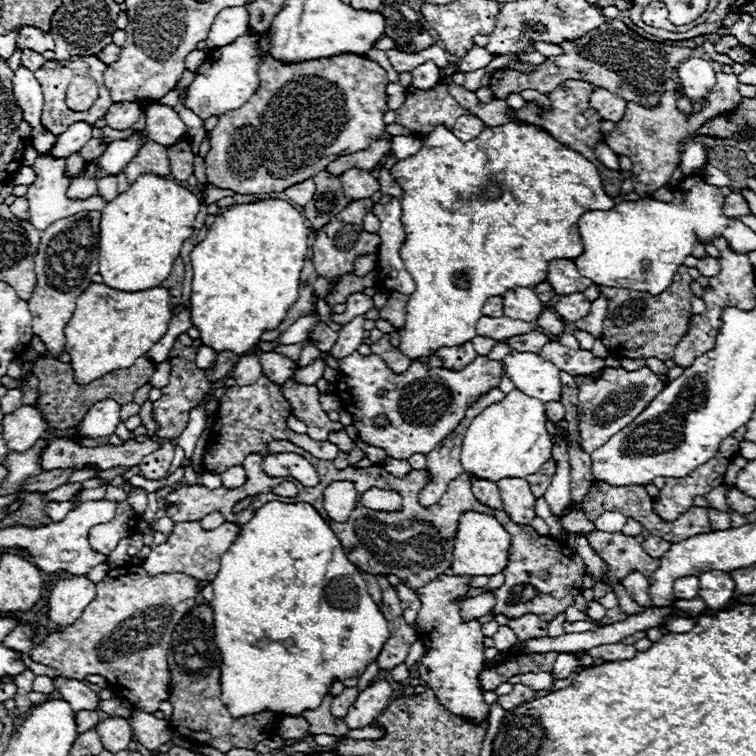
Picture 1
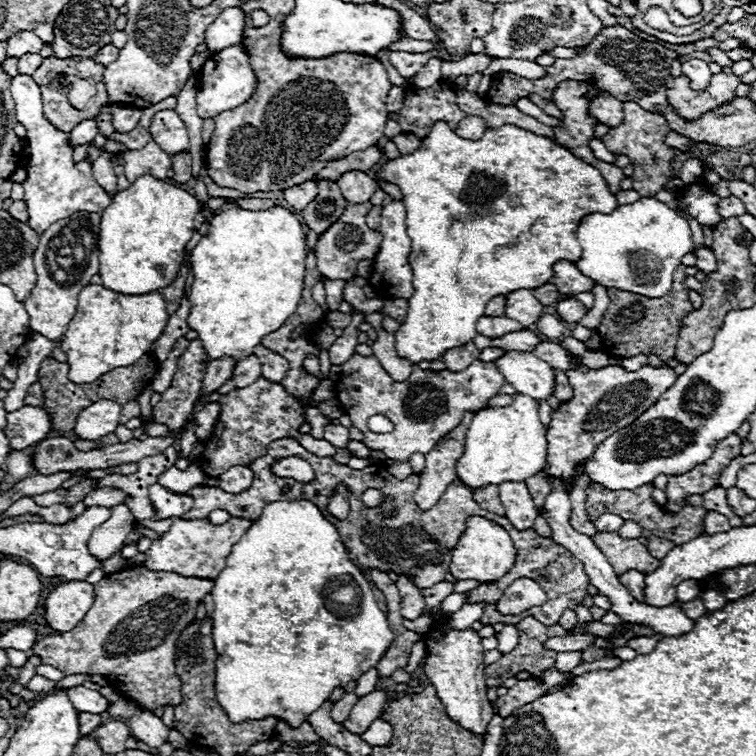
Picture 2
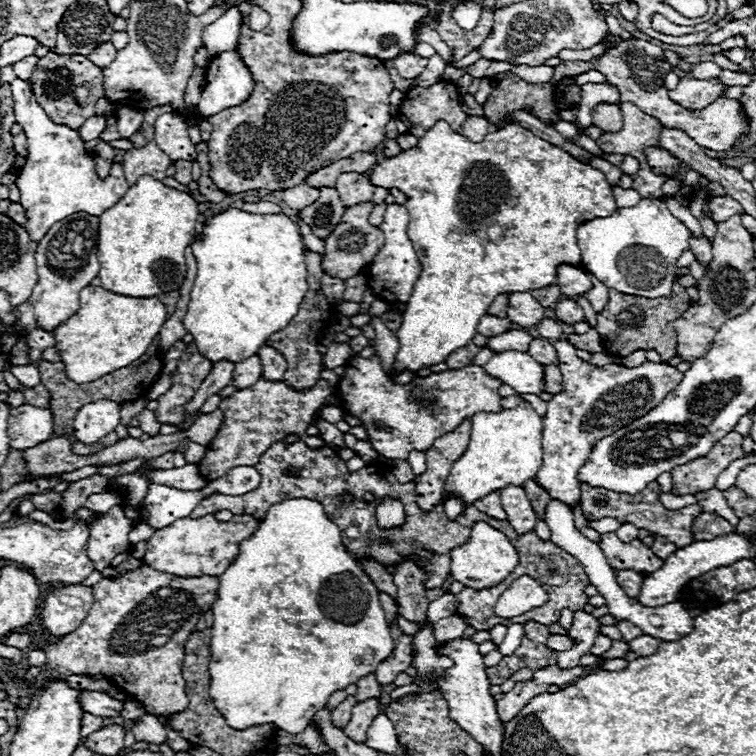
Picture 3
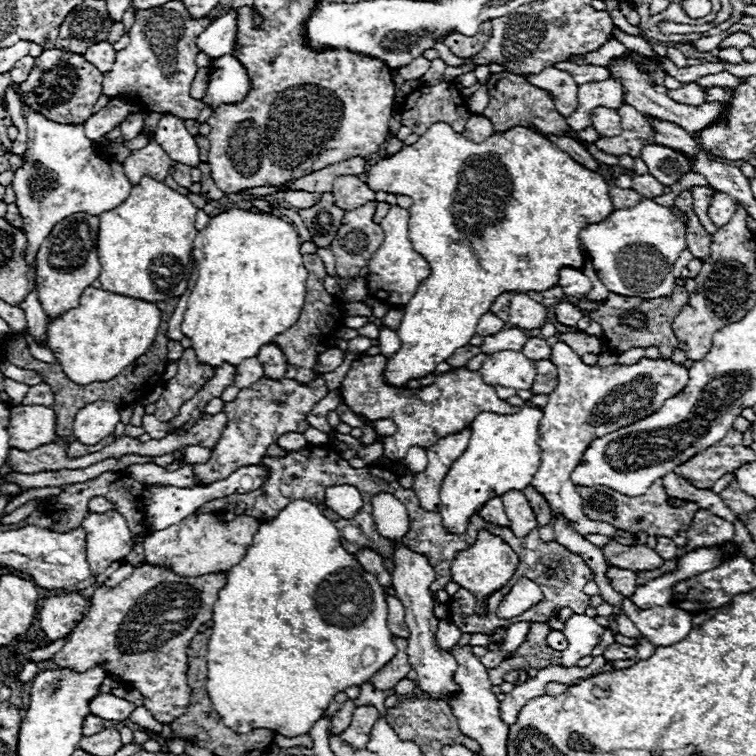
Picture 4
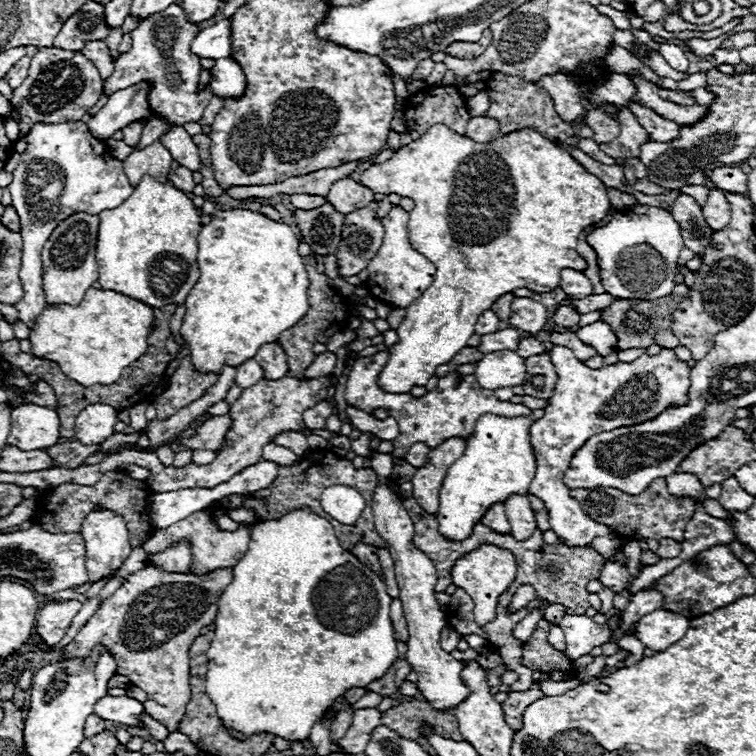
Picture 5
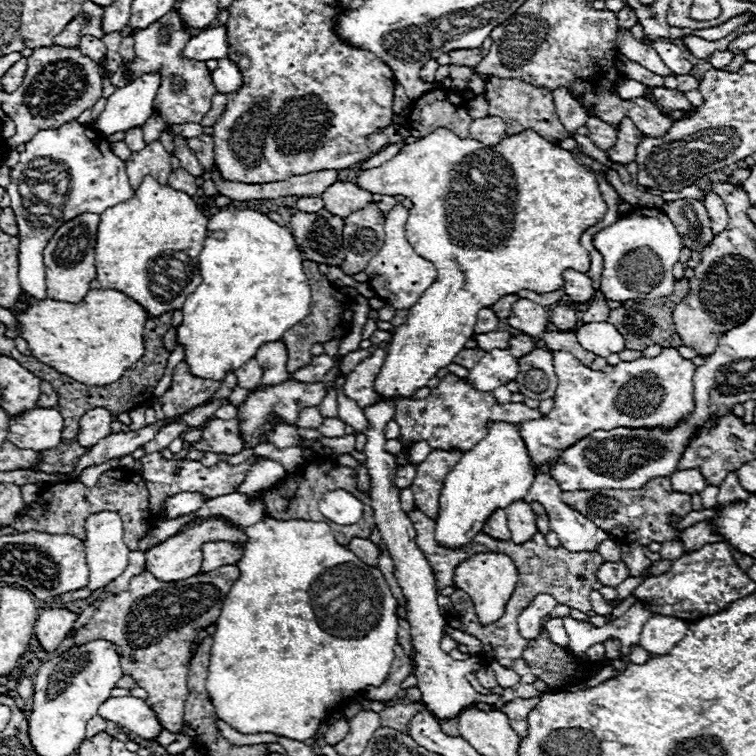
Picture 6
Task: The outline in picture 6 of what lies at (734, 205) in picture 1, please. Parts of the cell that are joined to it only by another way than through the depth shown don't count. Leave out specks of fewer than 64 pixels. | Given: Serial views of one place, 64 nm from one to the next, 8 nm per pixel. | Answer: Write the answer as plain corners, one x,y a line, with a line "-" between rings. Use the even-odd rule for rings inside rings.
708,192
706,198
704,198
704,206
706,206
708,216
710,216
712,232
714,234
720,234
726,228
726,224
728,224
728,212
724,208
724,202
714,192

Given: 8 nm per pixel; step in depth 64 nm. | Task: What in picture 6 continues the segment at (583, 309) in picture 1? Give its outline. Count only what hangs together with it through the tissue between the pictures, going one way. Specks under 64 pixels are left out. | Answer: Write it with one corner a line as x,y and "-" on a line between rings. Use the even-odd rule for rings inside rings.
556,306
550,314
550,322
558,330
574,330
578,326
578,312
572,306

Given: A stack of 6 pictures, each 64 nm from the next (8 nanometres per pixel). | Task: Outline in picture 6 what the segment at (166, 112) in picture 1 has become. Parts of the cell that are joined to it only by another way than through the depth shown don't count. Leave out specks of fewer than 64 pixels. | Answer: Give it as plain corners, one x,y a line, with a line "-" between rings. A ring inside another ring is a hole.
176,136
176,150
174,150
174,156
180,160
180,166
188,172
192,172
192,176
202,176
204,174
204,168
198,164
196,156
186,148
186,138
182,136

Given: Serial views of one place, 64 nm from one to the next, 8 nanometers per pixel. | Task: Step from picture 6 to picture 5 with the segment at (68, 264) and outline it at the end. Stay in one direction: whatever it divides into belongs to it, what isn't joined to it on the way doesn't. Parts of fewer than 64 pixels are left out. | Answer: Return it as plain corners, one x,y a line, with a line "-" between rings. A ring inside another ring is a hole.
78,212
64,220
56,232
46,240
42,250
42,270
44,270
44,294
48,304
80,304
86,290
98,280
96,264
96,236
98,236
98,216

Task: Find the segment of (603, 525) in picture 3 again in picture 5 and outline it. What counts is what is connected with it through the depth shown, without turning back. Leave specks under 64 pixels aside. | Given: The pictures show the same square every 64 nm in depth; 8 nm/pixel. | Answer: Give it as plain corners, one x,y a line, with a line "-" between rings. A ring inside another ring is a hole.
554,346
550,356
558,382
546,414
530,426
530,444
536,454
536,476
528,494
538,496
546,504
550,528
558,534
562,544
568,544
570,548
584,548
590,546
594,538
610,534
610,530
586,516
580,504
568,496
570,490
564,486
562,476
564,468
570,466
572,452
576,452
576,448
580,448
596,432
642,424
660,416
668,406
688,404
690,366
678,360
674,350
668,348
664,348
658,356
644,354
634,362
618,362
598,370
582,364
572,350
564,346

